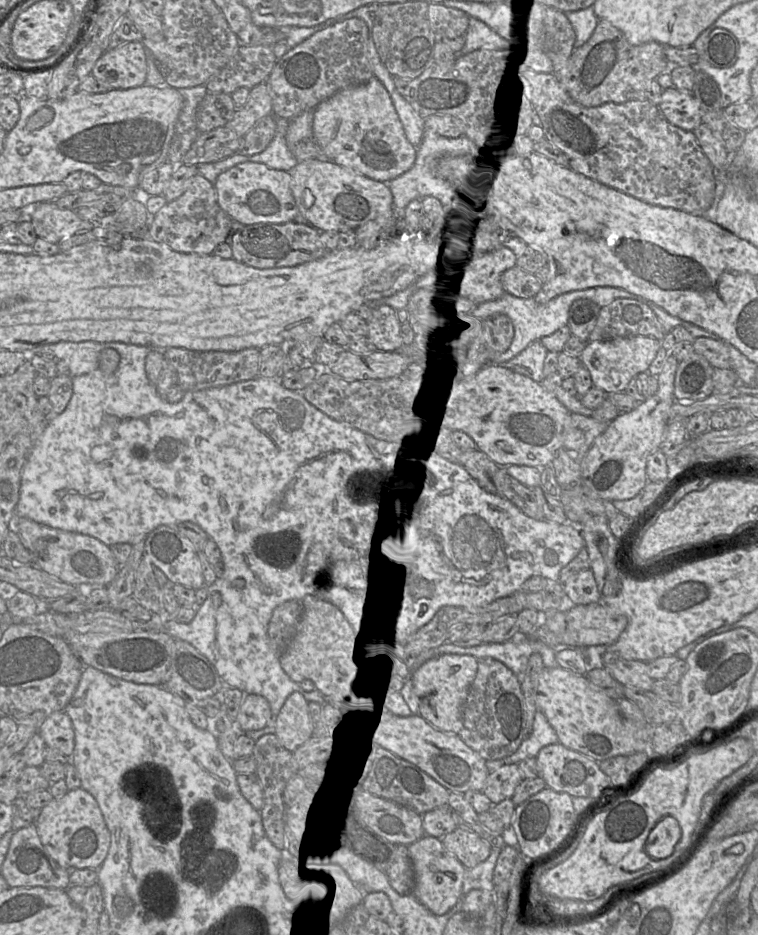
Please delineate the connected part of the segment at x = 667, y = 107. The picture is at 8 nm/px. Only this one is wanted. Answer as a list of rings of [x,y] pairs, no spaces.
[[[676,88],[664,89],[658,107],[674,126],[693,132],[702,123],[701,112],[691,93]]]

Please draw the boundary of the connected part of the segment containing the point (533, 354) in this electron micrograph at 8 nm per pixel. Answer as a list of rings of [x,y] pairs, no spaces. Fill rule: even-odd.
[[[533,341],[523,351],[498,365],[527,376],[536,382],[544,379],[544,361],[548,350],[541,341]]]

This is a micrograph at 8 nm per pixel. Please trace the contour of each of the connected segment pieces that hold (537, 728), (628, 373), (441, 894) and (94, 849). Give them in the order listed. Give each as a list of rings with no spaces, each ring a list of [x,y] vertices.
[[[537,710],[532,731],[523,741],[519,749],[508,757],[486,761],[487,771],[490,774],[502,766],[518,764],[527,758],[537,757],[542,748],[557,743],[559,743],[559,738],[555,730],[550,725],[545,715]]]
[[[648,336],[620,337],[595,342],[588,341],[580,359],[582,365],[589,370],[593,385],[602,389],[606,394],[612,394],[624,392],[635,375],[647,372],[660,348],[661,342]]]
[[[423,835],[407,847],[415,873],[413,894],[435,915],[448,913],[458,904],[463,895],[463,879],[466,868],[445,849],[439,838]]]
[[[84,788],[69,790],[63,797],[54,798],[41,809],[36,820],[41,842],[49,855],[66,869],[99,869],[105,861],[111,844],[111,833],[97,800]]]

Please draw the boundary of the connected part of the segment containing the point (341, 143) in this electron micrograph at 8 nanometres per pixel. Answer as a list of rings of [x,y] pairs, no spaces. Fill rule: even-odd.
[[[378,78],[342,89],[313,110],[313,138],[324,159],[387,183],[415,163],[417,147],[406,138],[391,97]]]

